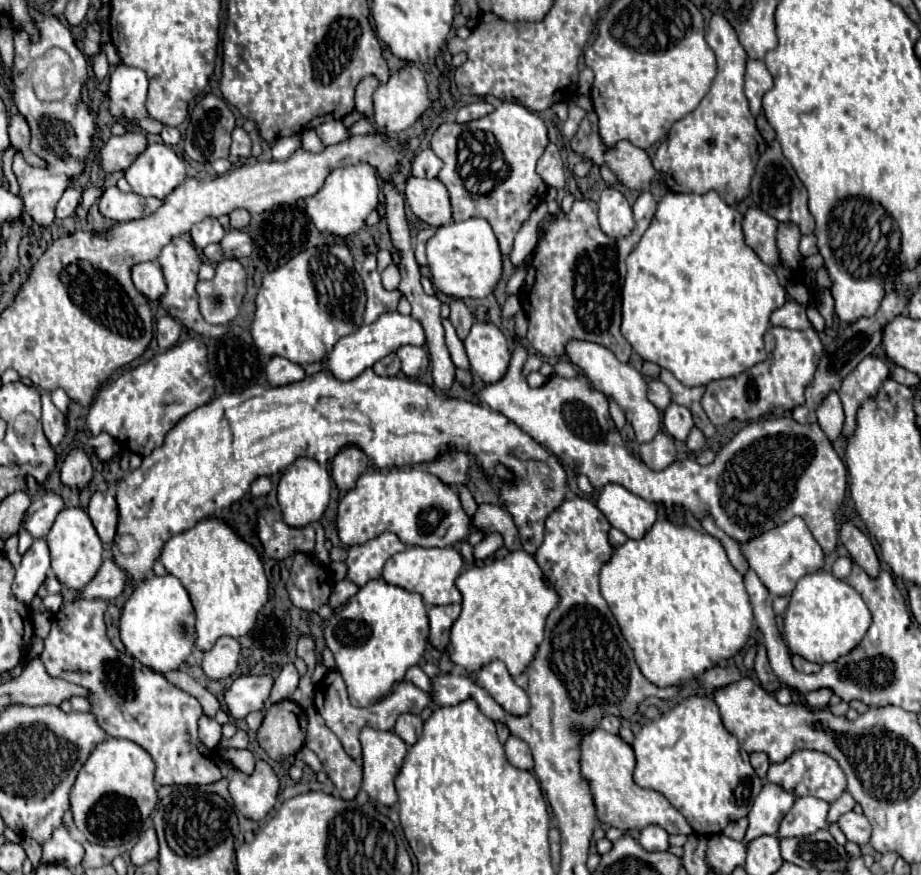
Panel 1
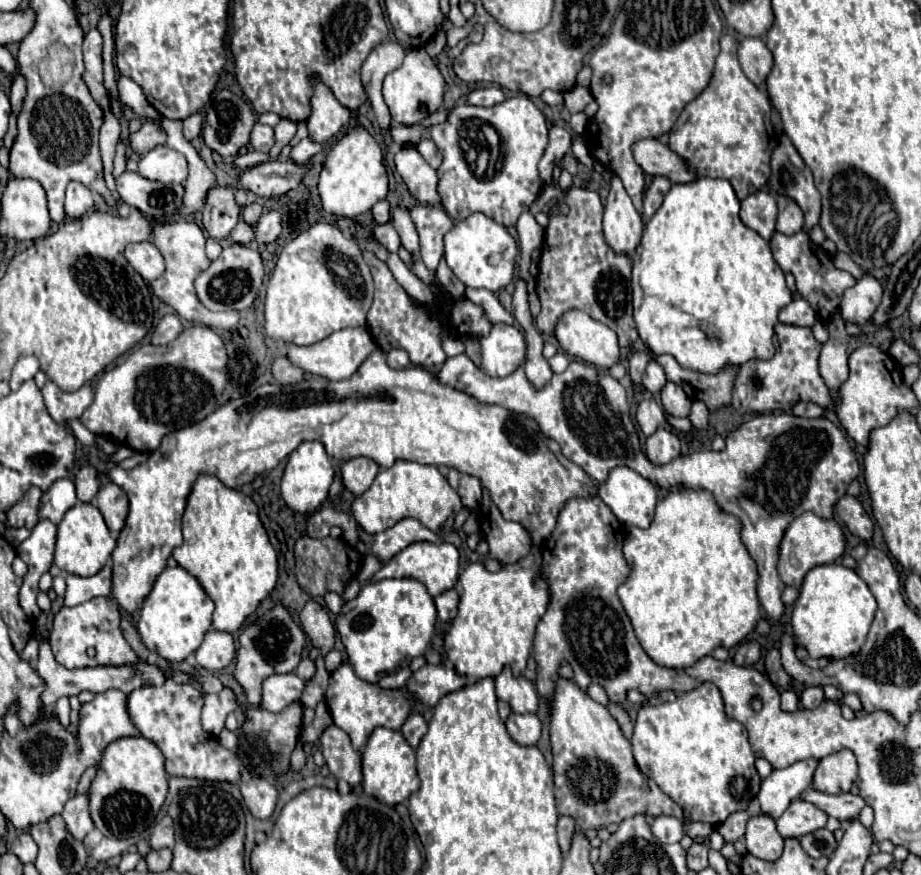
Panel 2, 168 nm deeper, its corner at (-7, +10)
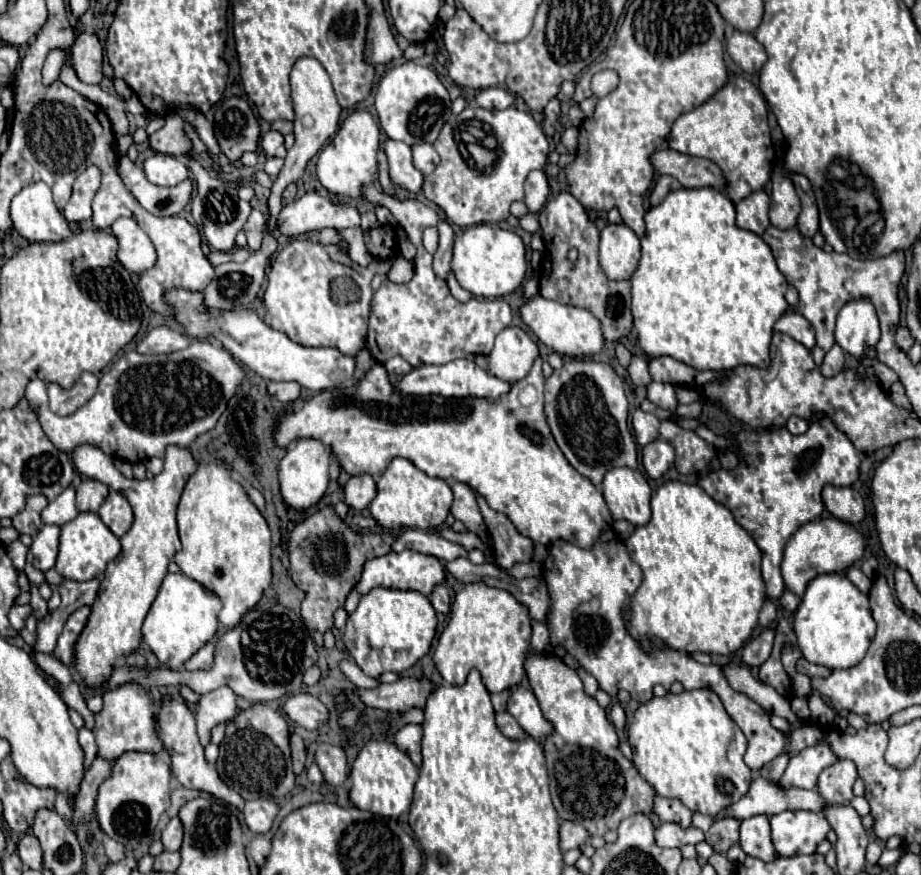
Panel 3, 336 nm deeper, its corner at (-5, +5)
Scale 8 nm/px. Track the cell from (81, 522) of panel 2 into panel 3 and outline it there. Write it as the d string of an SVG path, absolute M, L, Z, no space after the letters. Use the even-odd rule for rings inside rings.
M79 513L73 521L61 525L61 547L57 555L55 569L61 577L73 581L89 581L101 575L111 559L115 559L121 551L119 539L107 529L97 513Z

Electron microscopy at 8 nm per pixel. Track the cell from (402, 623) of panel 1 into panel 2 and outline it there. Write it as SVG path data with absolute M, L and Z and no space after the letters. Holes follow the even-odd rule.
M413 578L367 582L359 596L347 602L337 616L337 630L349 654L349 662L361 680L377 682L379 676L395 672L415 656L423 656L435 632L437 610L427 588Z

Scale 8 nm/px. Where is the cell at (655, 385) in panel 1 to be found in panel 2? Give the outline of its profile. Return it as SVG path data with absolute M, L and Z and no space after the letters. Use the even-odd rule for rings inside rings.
M651 360L651 362L647 364L647 368L645 368L645 376L643 376L641 384L643 384L653 396L657 396L657 394L661 392L661 388L663 388L665 382L667 382L667 378L665 378L663 368L661 368L655 360Z

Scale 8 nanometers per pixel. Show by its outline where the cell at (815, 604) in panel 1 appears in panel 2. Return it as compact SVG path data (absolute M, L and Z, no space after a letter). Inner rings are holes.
M823 564L807 572L793 608L791 624L797 644L801 644L811 658L841 660L859 652L867 638L875 610L875 596L855 570L849 570L843 564Z

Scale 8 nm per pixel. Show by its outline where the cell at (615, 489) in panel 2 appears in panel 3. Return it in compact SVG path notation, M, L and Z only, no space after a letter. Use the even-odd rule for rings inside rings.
M627 467L611 469L605 473L601 487L613 521L629 521L631 525L649 523L651 487L639 471Z

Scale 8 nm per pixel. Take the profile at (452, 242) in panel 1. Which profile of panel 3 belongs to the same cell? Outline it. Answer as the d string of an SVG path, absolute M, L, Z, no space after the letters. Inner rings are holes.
M485 223L467 227L463 235L455 237L451 271L459 285L475 297L503 297L521 287L527 271L525 245L515 231L489 227Z

